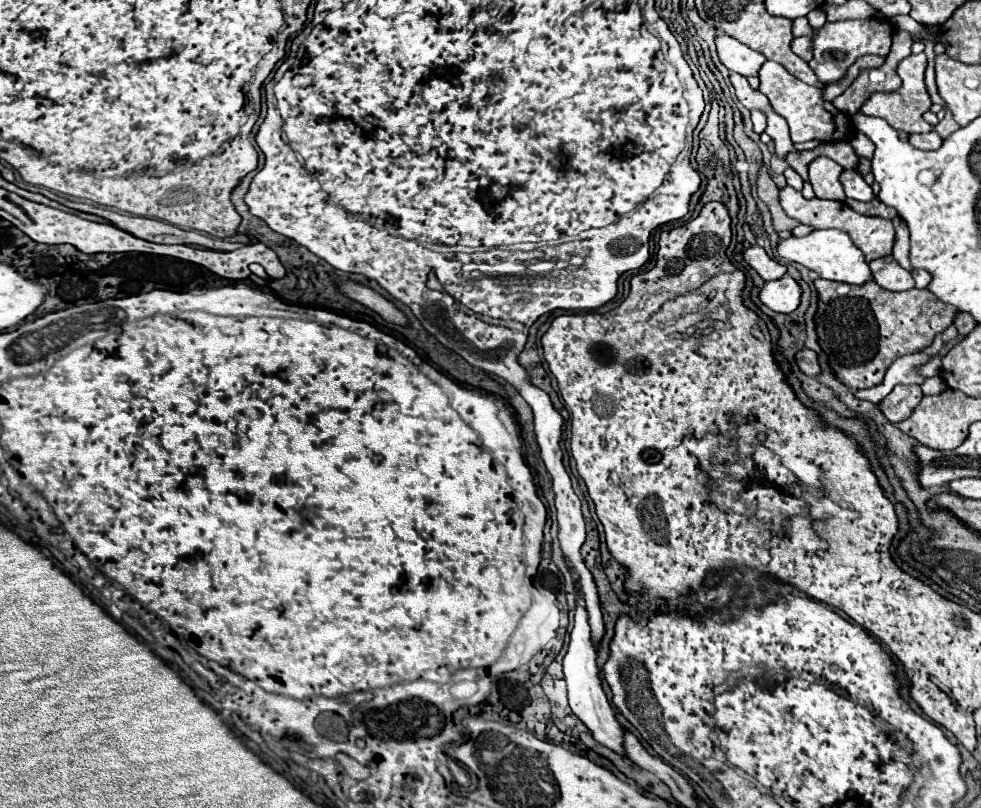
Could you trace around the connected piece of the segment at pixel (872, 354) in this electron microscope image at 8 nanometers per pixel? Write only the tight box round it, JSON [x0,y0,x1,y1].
[814,278,958,388]

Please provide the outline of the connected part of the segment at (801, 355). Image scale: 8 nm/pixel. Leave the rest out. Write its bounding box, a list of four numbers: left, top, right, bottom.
[794,348,820,376]

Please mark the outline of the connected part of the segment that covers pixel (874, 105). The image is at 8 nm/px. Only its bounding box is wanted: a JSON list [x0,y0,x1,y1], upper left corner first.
[860,54,932,134]

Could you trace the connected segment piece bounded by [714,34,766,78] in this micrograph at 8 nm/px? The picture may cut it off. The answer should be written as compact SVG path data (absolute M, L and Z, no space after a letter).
M718 34L716 36L716 48L718 48L718 58L720 62L730 70L730 72L738 72L746 78L750 76L758 76L760 66L766 62L766 58L762 54L758 54L752 48L746 48L742 42L738 42L732 36L726 34Z

